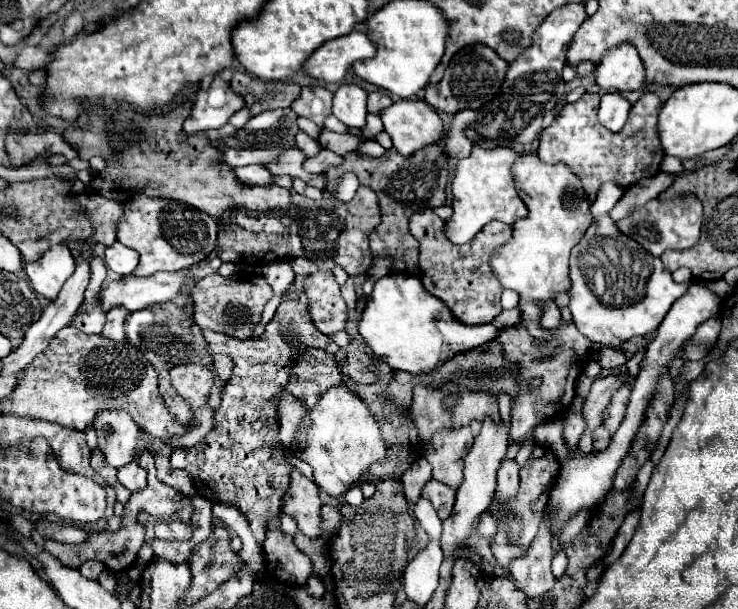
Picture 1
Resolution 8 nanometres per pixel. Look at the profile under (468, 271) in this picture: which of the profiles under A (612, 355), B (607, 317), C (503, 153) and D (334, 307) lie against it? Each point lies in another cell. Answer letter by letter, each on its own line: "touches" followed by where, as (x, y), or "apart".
A: apart
B: apart
C: touches (475, 235)
D: apart

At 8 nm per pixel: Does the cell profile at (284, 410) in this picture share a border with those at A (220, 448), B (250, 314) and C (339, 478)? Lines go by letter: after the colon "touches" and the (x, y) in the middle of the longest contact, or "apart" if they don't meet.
A: touches (277, 421)
B: apart
C: touches (297, 429)

